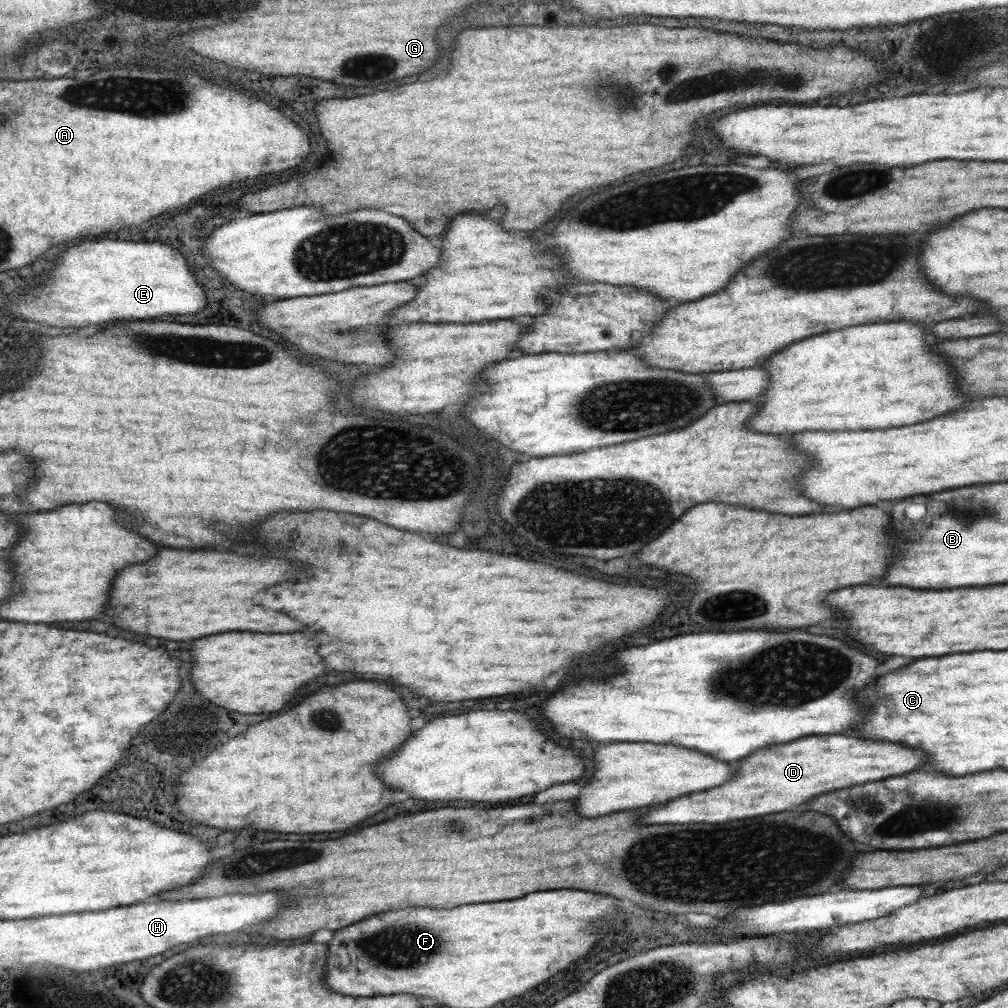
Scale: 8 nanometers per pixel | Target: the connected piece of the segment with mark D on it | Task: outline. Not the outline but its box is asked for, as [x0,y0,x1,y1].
[641,736,927,824]

